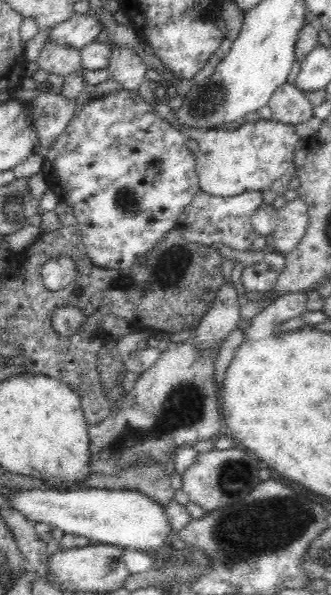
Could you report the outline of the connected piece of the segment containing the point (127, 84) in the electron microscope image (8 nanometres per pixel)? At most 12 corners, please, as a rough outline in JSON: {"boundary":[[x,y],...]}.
{"boundary":[[111,47],[109,75],[138,91],[147,67],[131,49]]}

